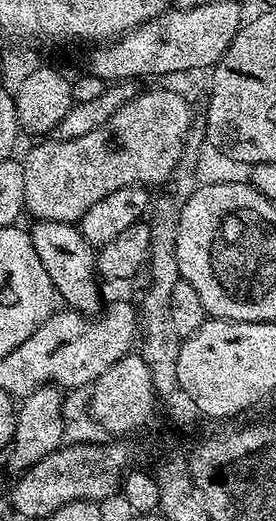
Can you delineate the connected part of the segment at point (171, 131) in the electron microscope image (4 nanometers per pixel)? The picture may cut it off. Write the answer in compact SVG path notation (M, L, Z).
M148 90L145 94L137 93L121 110L116 110L114 116L110 116L105 126L94 132L86 132L86 136L65 142L37 141L40 143L22 158L26 180L25 211L29 215L32 213L32 218L36 220L76 224L80 217L90 212L90 208L94 208L94 204L98 204L98 200L110 196L110 192L118 192L124 186L163 187L180 163L180 157L184 154L184 142L188 139L193 121L192 110L182 95L172 90Z

